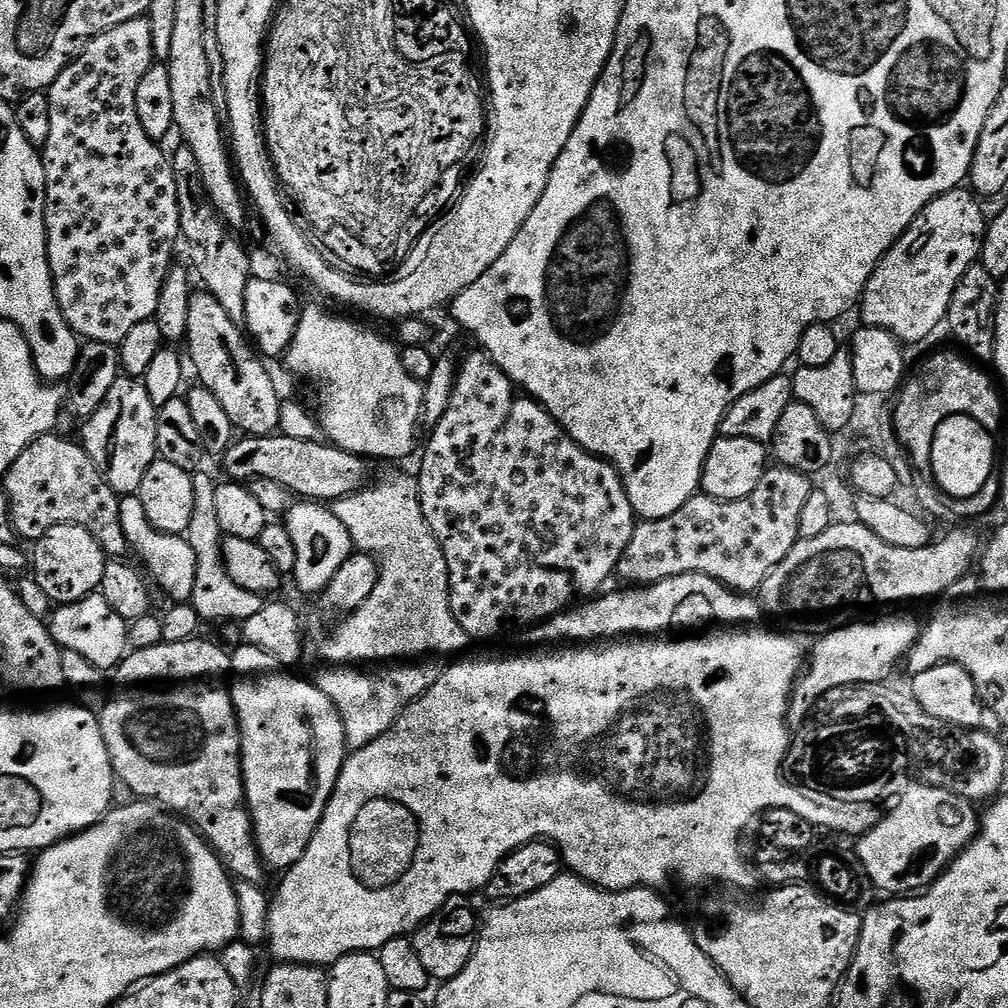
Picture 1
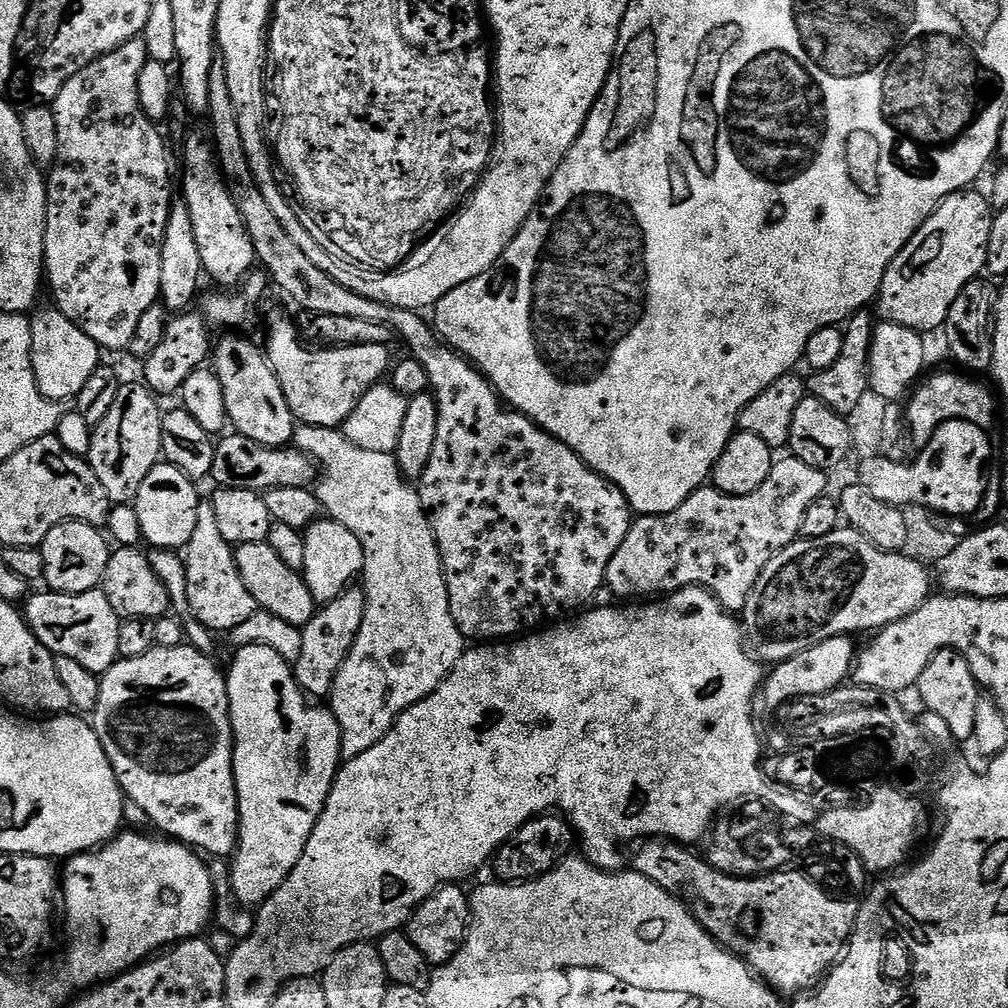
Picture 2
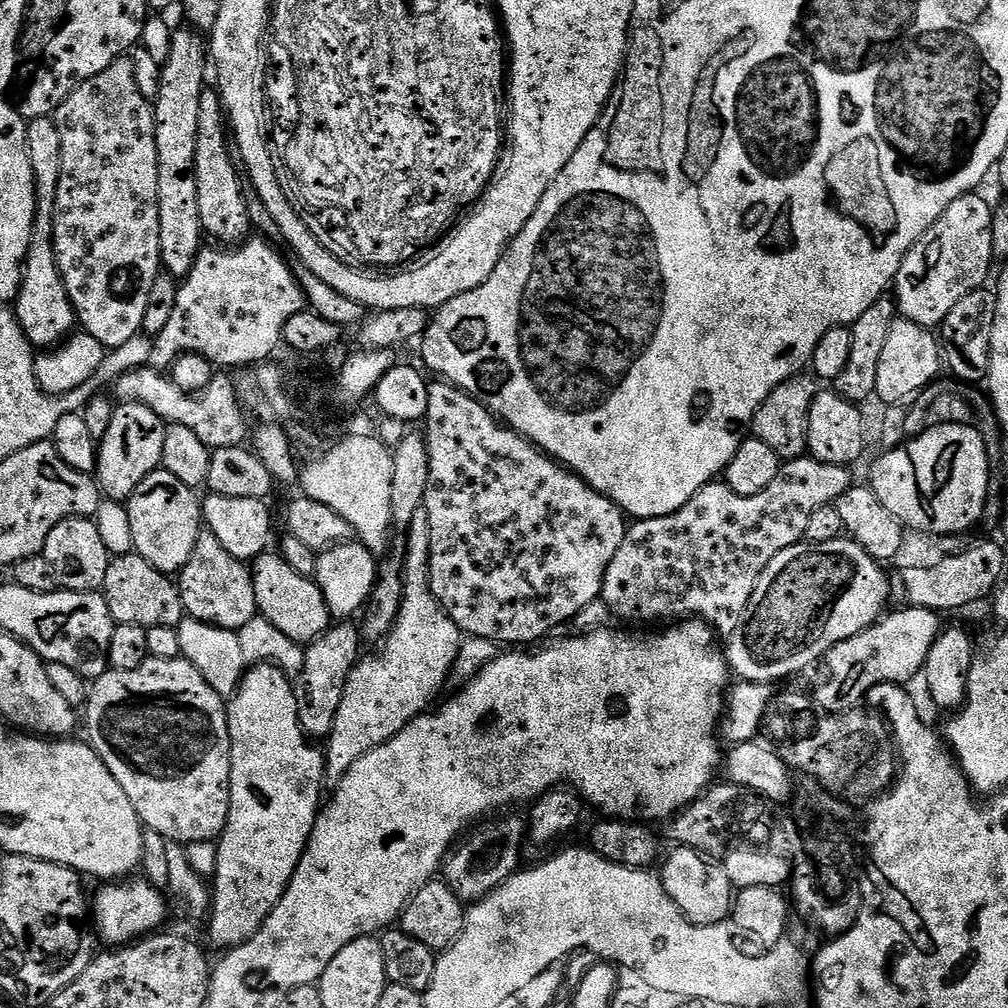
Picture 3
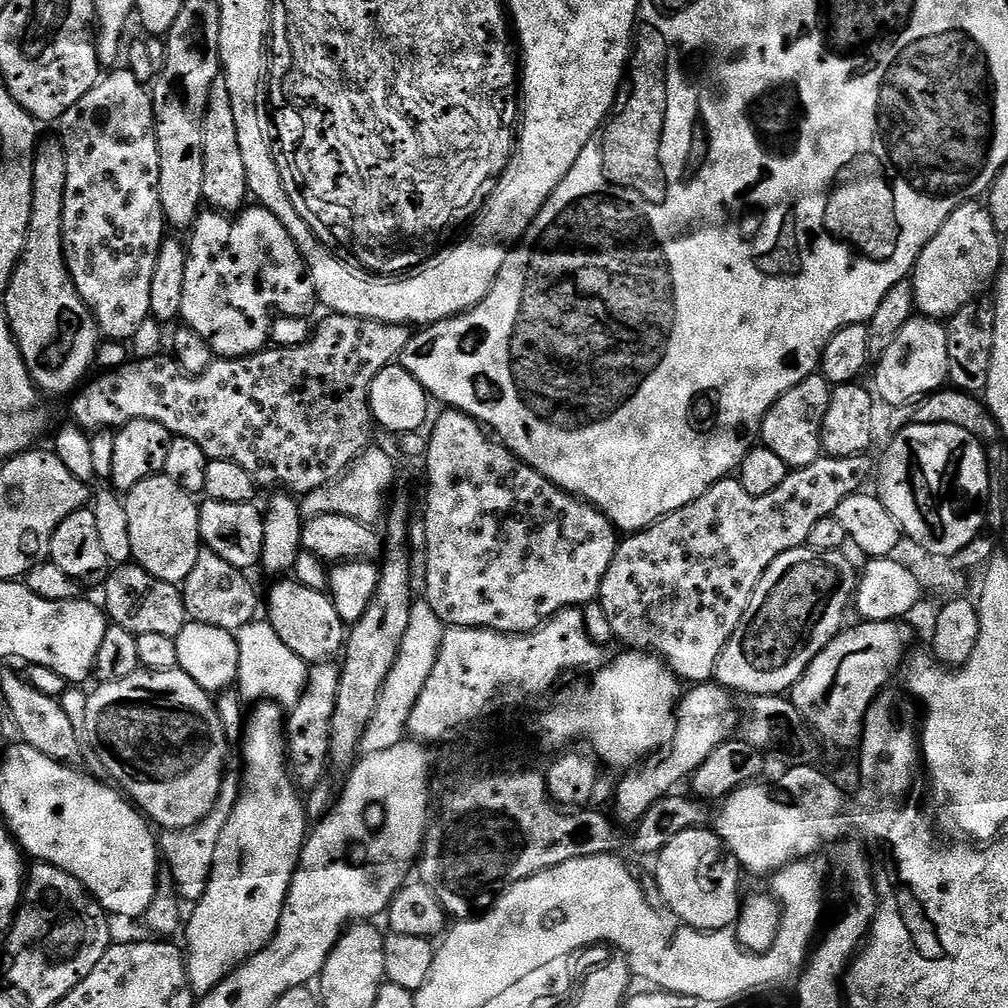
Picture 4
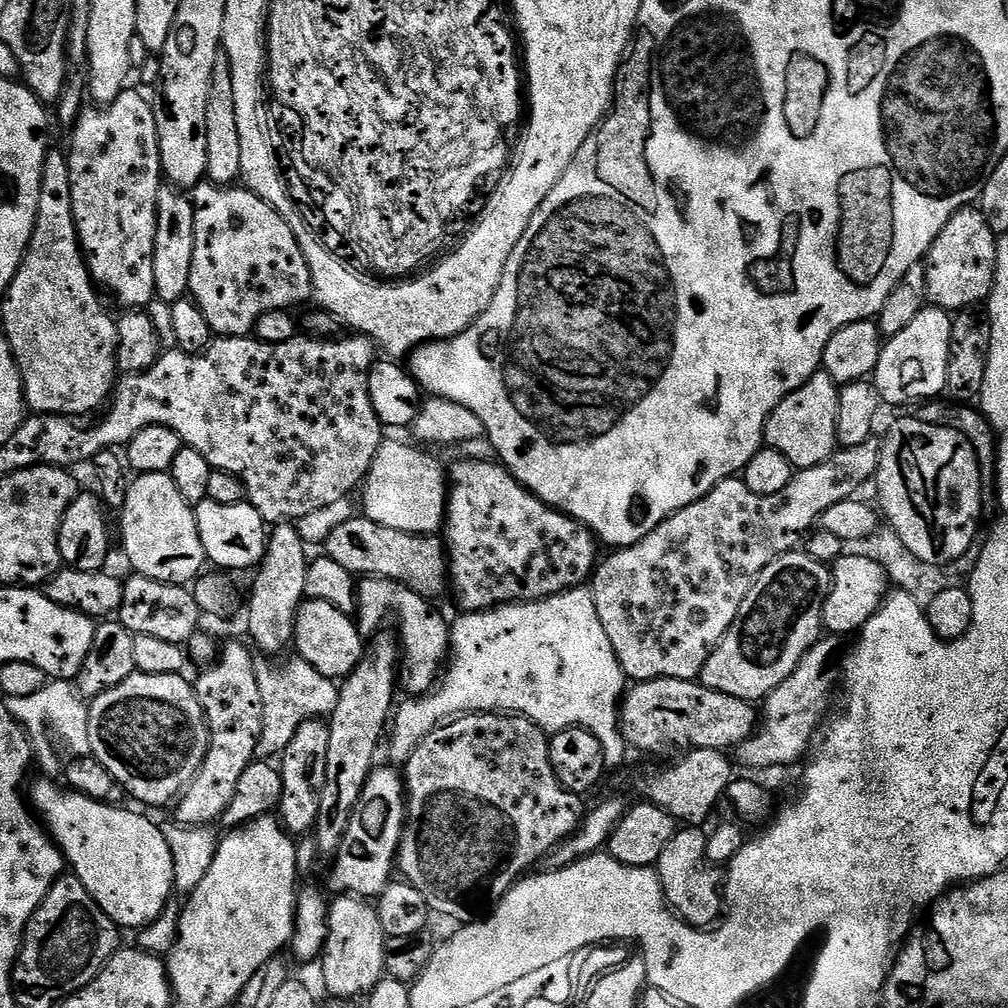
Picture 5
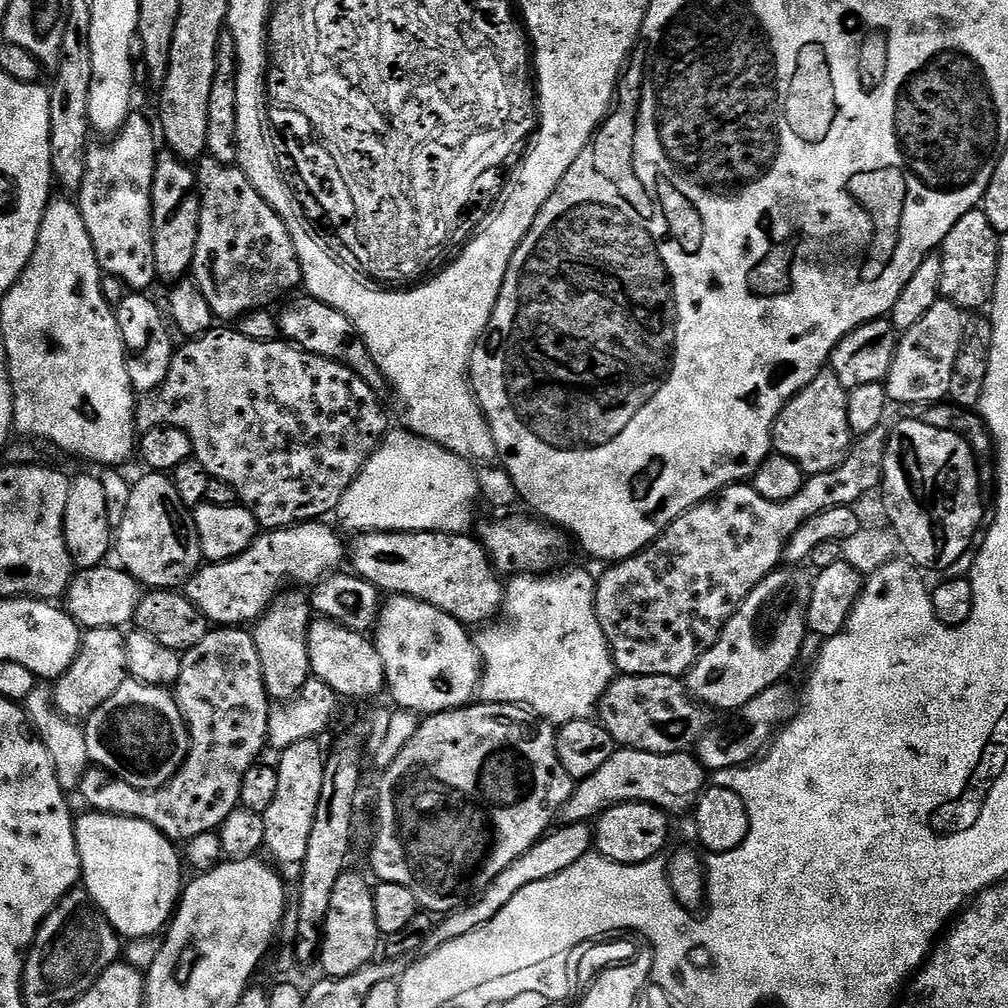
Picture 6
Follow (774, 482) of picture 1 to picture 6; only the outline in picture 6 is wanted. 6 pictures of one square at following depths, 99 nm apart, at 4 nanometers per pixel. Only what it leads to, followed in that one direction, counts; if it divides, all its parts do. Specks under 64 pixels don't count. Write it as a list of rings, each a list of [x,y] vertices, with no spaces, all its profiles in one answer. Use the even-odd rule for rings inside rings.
[[[881,426],[859,437],[842,466],[826,470],[826,474],[807,477],[802,490],[798,490],[794,498],[786,498],[786,502],[770,502],[770,498],[762,498],[762,494],[758,494],[758,490],[754,490],[748,482],[731,484],[686,510],[655,542],[647,544],[638,554],[609,563],[605,567],[608,569],[599,573],[596,581],[596,613],[602,634],[606,634],[608,639],[617,673],[687,677],[698,658],[702,658],[702,654],[718,642],[721,630],[742,602],[746,602],[750,590],[781,567],[786,546],[798,526],[814,518],[814,514],[822,514],[822,510],[859,505],[863,496],[881,487],[888,434],[889,429]]]

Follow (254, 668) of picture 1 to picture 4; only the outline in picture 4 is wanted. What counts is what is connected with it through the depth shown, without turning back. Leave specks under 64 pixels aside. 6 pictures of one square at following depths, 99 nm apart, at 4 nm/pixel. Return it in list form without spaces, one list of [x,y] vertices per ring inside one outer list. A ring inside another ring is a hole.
[[[260,702],[251,709],[246,720],[246,727],[242,733],[242,745],[244,744],[244,768],[242,776],[242,787],[240,797],[234,806],[233,813],[230,814],[229,821],[226,822],[225,829],[221,832],[218,840],[218,850],[215,851],[212,873],[209,876],[209,884],[206,886],[202,898],[191,910],[192,917],[187,917],[186,932],[188,928],[188,948],[186,947],[186,959],[188,961],[188,977],[192,983],[192,991],[196,994],[207,994],[213,992],[231,972],[236,972],[254,954],[258,954],[274,938],[278,930],[278,922],[282,918],[284,903],[288,897],[288,891],[292,885],[292,876],[296,872],[296,865],[300,862],[300,852],[304,849],[304,842],[308,838],[310,823],[308,824],[308,812],[304,809],[304,800],[301,789],[295,780],[292,779],[288,757],[286,755],[286,712],[280,705],[271,702]]]

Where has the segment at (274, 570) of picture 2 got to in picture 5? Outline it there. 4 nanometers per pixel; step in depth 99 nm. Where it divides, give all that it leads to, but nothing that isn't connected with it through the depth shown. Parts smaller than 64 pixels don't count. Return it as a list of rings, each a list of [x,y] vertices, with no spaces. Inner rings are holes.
[[[305,599],[296,611],[296,634],[294,648],[297,648],[299,659],[314,666],[319,674],[327,676],[335,682],[343,681],[360,665],[366,647],[357,621],[351,615],[334,606],[330,602],[318,602]]]

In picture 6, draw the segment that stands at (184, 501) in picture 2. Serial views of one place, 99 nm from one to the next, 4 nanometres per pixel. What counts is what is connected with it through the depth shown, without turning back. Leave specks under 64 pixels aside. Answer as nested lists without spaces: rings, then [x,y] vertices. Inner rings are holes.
[[[144,474],[140,481],[133,483],[129,506],[120,528],[114,532],[114,552],[120,555],[119,563],[124,571],[129,572],[134,579],[139,580],[145,589],[157,588],[175,589],[183,585],[188,577],[201,567],[200,539],[196,529],[193,513],[185,508],[178,498],[178,490],[174,490],[171,479],[164,474]]]

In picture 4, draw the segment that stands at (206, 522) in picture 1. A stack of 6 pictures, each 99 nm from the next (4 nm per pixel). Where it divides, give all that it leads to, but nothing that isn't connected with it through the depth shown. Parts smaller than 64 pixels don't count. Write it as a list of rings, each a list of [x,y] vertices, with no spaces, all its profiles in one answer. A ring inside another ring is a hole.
[[[201,551],[198,562],[194,562],[194,570],[190,570],[182,585],[189,621],[234,634],[257,619],[256,588],[244,576],[247,575],[241,569],[230,566],[230,562],[218,558],[218,554]]]

